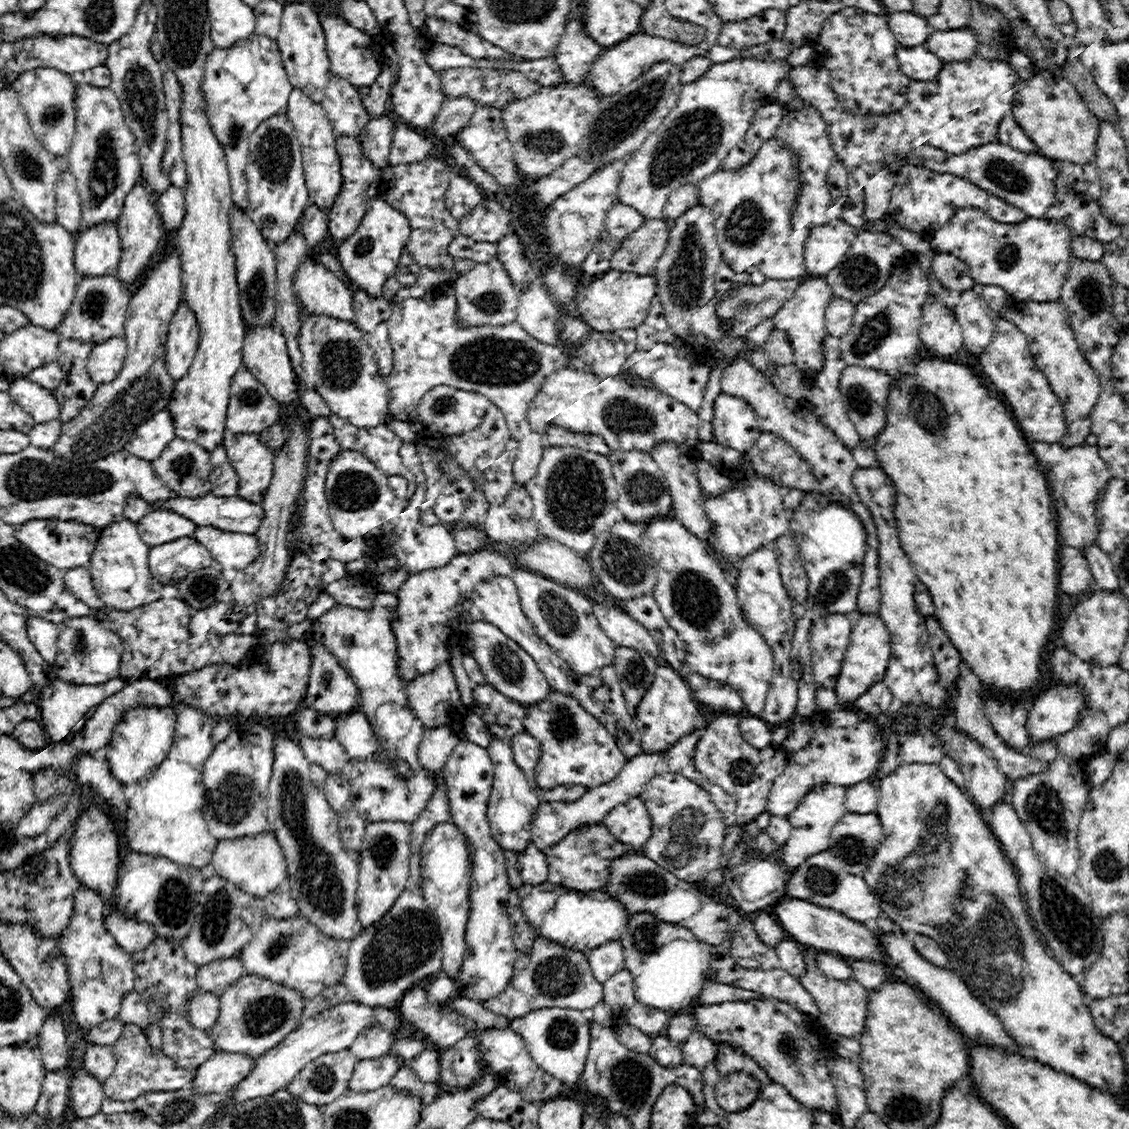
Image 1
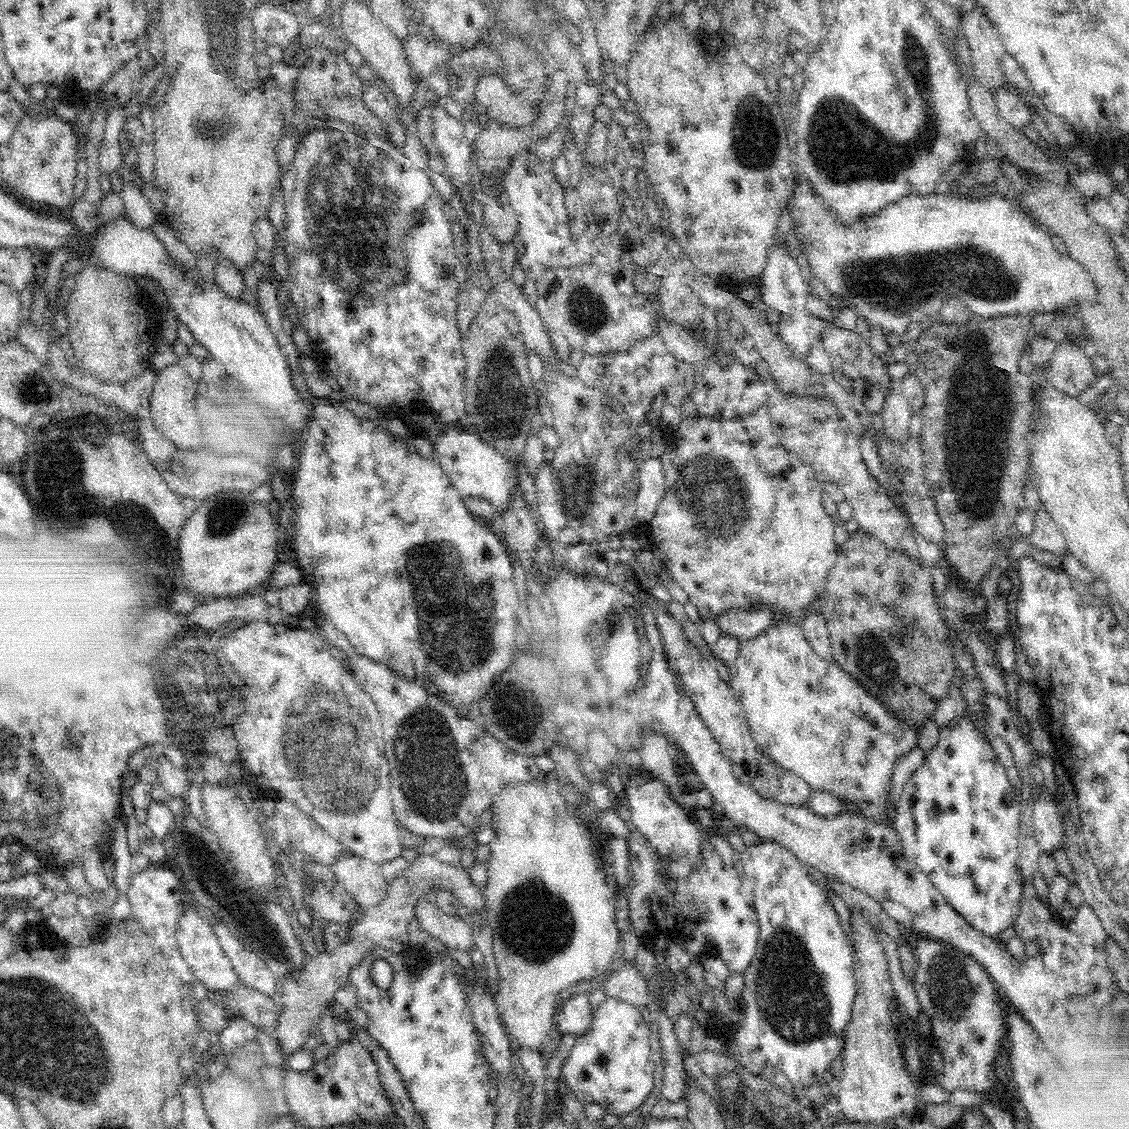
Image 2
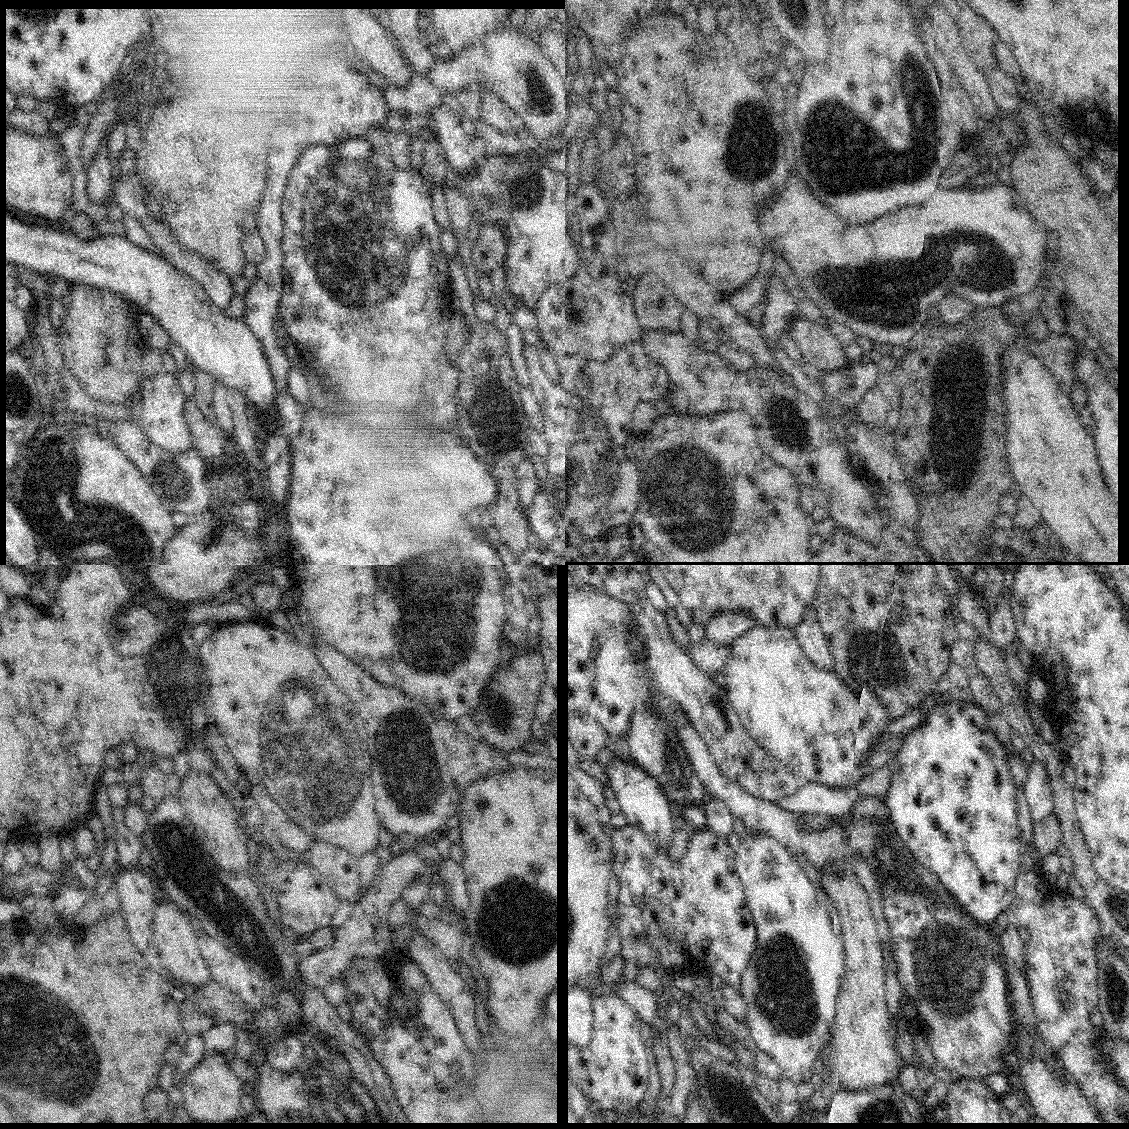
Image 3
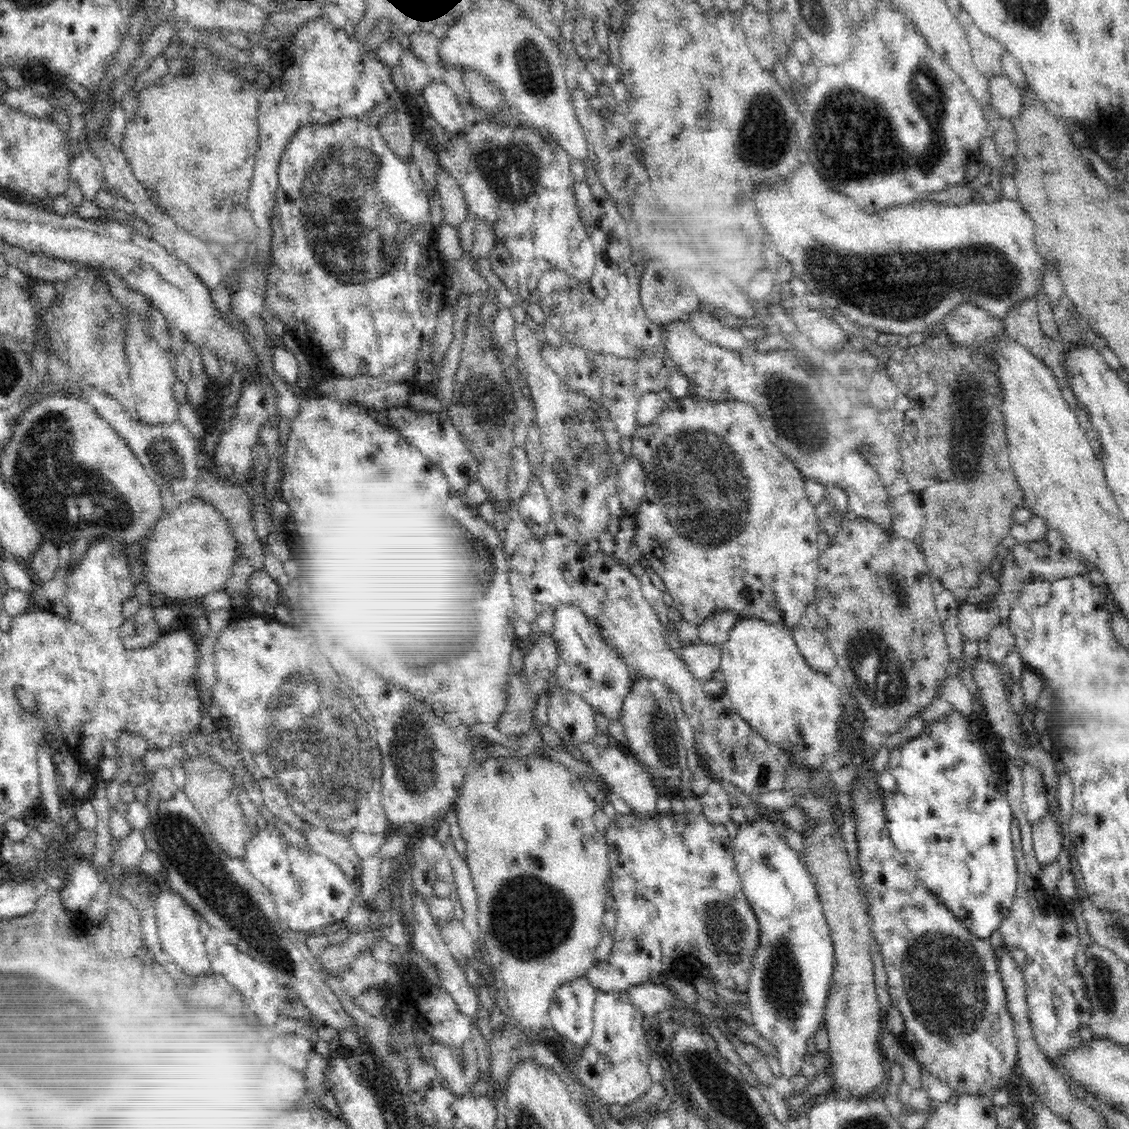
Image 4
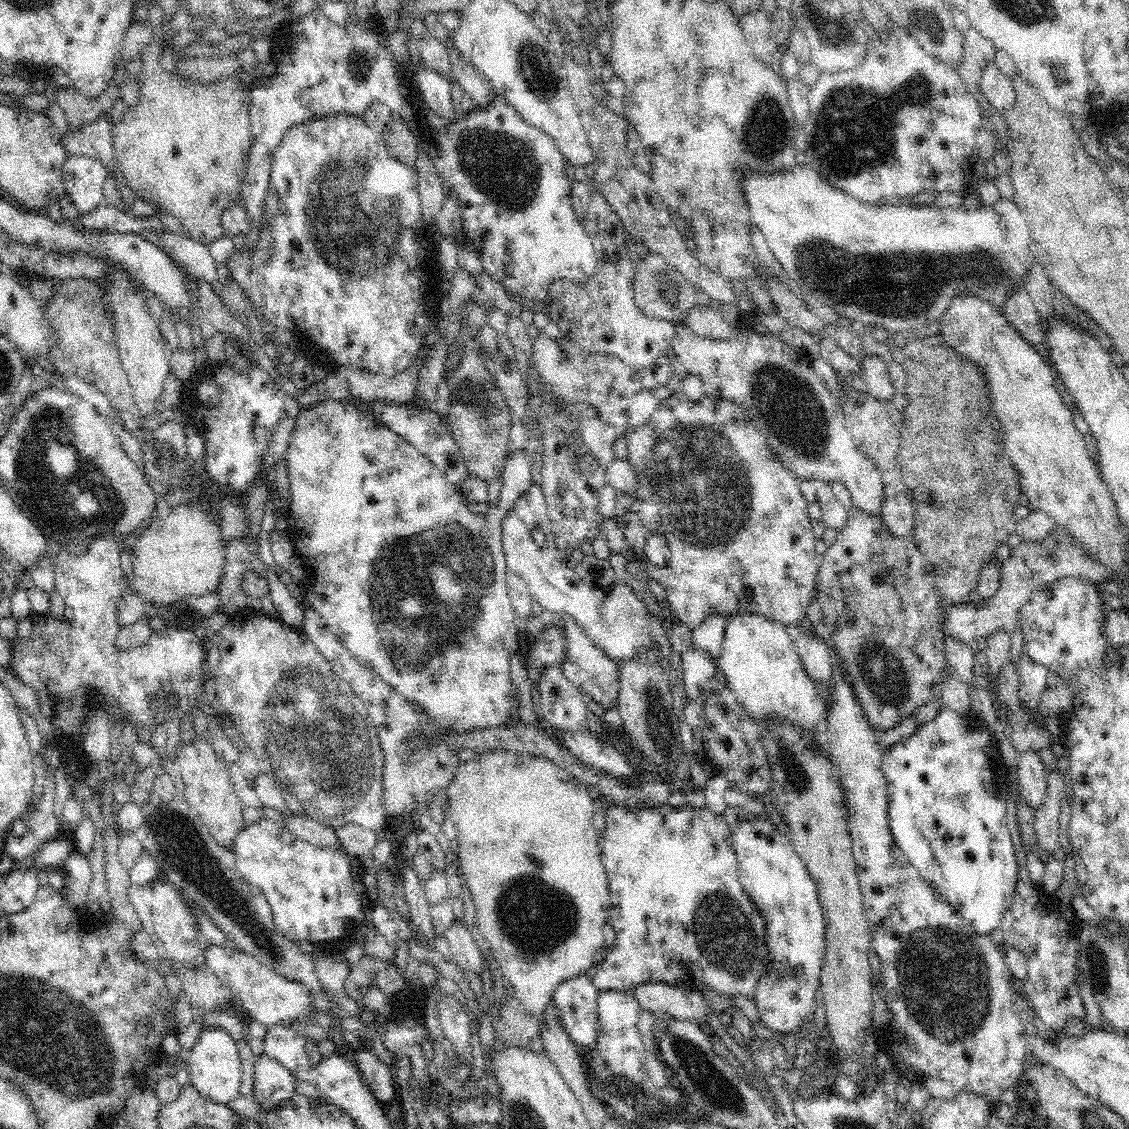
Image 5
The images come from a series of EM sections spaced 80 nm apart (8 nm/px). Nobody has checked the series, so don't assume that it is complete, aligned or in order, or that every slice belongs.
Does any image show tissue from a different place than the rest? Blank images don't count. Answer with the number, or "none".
1

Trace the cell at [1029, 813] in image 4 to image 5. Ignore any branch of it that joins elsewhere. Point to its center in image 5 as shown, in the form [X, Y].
[1033, 789]

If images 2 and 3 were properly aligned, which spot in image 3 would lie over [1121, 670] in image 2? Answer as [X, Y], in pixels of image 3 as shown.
[1116, 650]

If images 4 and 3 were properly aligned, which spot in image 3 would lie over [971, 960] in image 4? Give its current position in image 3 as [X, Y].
[975, 943]

